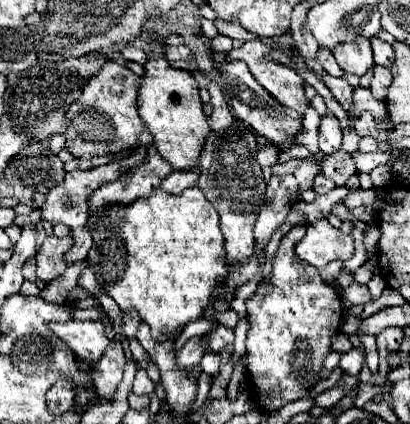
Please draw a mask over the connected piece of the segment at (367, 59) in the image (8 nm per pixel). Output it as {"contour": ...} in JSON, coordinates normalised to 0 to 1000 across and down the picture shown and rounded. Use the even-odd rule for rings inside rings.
{"contour":[[[868,87],[815,111],[815,134],[824,153],[863,177],[888,177],[907,158],[907,101],[898,87]]]}

